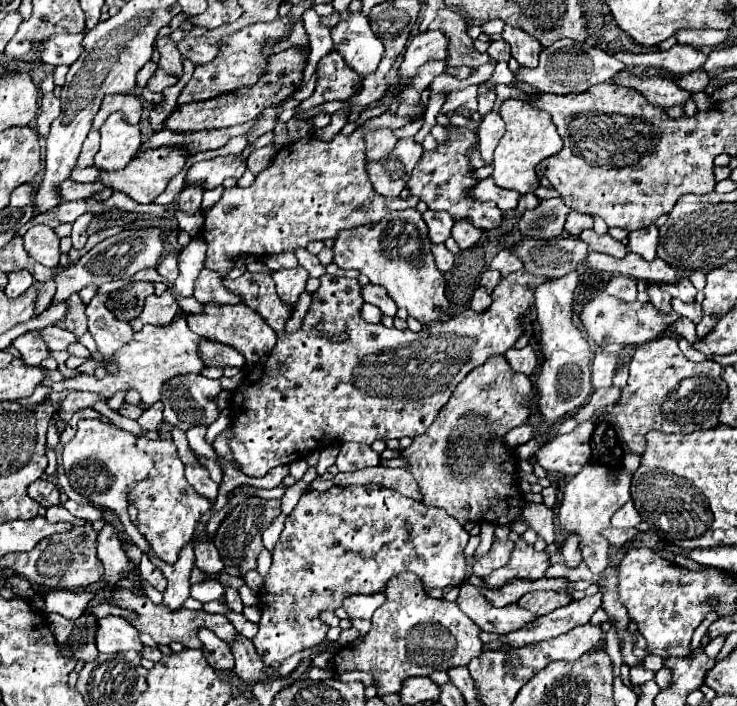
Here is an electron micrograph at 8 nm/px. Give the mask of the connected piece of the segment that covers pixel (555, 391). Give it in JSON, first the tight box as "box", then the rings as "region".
{"box":[534,272,594,428],"region":[[[570,272],[562,278],[548,280],[546,284],[536,288],[536,314],[540,324],[542,366],[534,382],[538,392],[538,412],[546,428],[552,428],[560,424],[562,418],[572,416],[574,410],[586,404],[592,392],[590,360],[594,352],[590,350],[590,344],[584,338],[584,334],[580,334],[578,326],[572,322],[572,304],[574,304],[576,284],[578,284],[578,274]]]}

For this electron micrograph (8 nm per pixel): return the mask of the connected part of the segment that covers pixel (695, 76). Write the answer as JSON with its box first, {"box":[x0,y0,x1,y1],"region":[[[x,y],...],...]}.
{"box":[678,72,710,92],"region":[[[690,72],[678,78],[678,86],[682,86],[688,92],[696,92],[696,90],[706,90],[710,82],[710,74],[708,72]]]}

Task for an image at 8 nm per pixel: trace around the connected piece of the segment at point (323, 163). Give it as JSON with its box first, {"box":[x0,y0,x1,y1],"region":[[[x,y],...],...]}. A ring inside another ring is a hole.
{"box":[202,88,430,277],"region":[[[430,88],[422,90],[422,108],[412,116],[402,118],[388,110],[382,116],[364,122],[352,136],[338,134],[332,142],[322,142],[310,136],[302,138],[292,146],[282,148],[274,156],[272,164],[260,172],[248,188],[226,188],[222,198],[204,212],[202,238],[208,244],[204,267],[225,277],[234,267],[238,256],[294,252],[296,248],[306,248],[306,244],[312,240],[336,238],[336,234],[344,228],[378,222],[386,216],[386,212],[414,208],[420,198],[382,198],[374,192],[366,174],[362,134],[378,126],[390,126],[396,130],[414,120],[422,120],[430,92]]]}

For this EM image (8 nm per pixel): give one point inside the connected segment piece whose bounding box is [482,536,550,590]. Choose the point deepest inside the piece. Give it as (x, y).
(525, 563)

